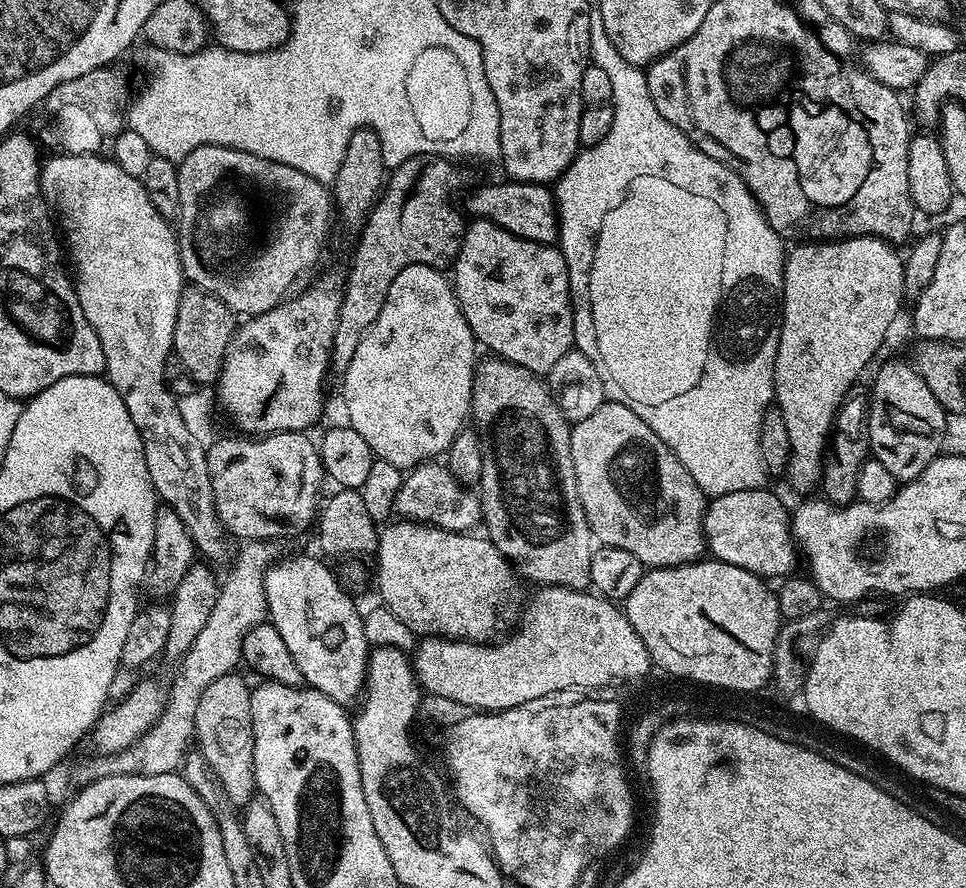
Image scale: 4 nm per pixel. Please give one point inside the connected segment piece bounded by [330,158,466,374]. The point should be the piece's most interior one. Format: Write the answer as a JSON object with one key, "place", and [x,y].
{"place":[413,221]}

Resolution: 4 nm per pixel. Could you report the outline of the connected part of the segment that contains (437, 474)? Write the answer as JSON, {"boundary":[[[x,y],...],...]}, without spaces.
{"boundary":[[[440,462],[418,464],[403,477],[398,490],[395,515],[418,524],[432,524],[447,532],[471,533],[481,523],[480,498],[475,491],[466,490],[447,467]]]}

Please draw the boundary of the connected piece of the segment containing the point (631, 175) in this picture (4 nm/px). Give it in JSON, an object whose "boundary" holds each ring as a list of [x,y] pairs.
{"boundary":[[[596,6],[590,10],[590,50],[588,54],[591,63],[602,66],[602,71],[610,77],[610,90],[612,91],[610,103],[614,110],[614,126],[610,126],[610,134],[606,134],[606,138],[602,138],[596,144],[587,145],[583,150],[576,153],[572,164],[561,174],[554,188],[554,195],[560,214],[558,247],[560,253],[566,258],[568,277],[572,283],[572,317],[574,318],[575,347],[582,354],[586,354],[586,358],[590,358],[590,362],[594,362],[594,366],[602,378],[605,397],[608,400],[618,402],[622,406],[630,406],[630,410],[634,410],[634,414],[638,414],[638,418],[642,418],[642,422],[646,422],[646,426],[650,426],[650,430],[654,430],[654,434],[658,434],[658,438],[662,438],[662,442],[666,442],[666,446],[670,446],[670,450],[678,458],[678,462],[682,462],[682,466],[686,466],[690,478],[694,478],[694,482],[698,482],[698,486],[703,490],[705,497],[711,498],[721,496],[722,494],[734,494],[734,490],[763,488],[766,484],[766,480],[764,480],[766,479],[766,473],[760,447],[758,446],[758,434],[762,426],[762,418],[766,409],[773,403],[776,390],[774,362],[776,361],[776,351],[778,350],[778,342],[780,341],[780,318],[782,315],[782,301],[784,299],[785,241],[770,226],[768,219],[764,217],[764,211],[760,208],[760,203],[752,197],[752,191],[746,186],[746,182],[742,182],[742,178],[738,178],[738,174],[734,170],[730,170],[722,162],[710,158],[710,154],[702,154],[702,150],[698,150],[698,146],[694,146],[690,142],[690,138],[686,138],[686,134],[682,134],[682,130],[678,130],[678,126],[666,122],[666,118],[662,118],[658,114],[658,106],[654,106],[654,98],[650,98],[645,69],[626,62],[626,58],[622,58],[622,54],[618,54],[618,46],[614,46],[614,42],[610,42],[610,34],[606,34],[606,26],[602,26],[602,14],[599,7]]]}

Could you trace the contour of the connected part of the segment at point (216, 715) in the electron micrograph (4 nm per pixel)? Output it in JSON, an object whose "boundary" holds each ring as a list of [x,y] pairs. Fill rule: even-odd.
{"boundary":[[[227,672],[222,678],[210,682],[198,702],[198,714],[194,714],[195,747],[202,754],[206,766],[222,786],[226,798],[233,808],[243,809],[257,791],[254,774],[254,726],[250,714],[252,689],[244,681],[243,675]]]}

